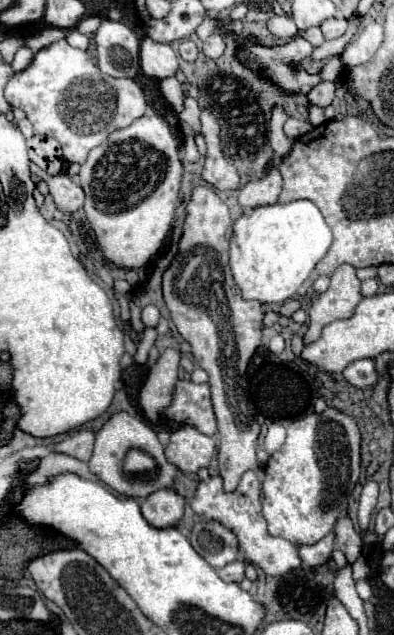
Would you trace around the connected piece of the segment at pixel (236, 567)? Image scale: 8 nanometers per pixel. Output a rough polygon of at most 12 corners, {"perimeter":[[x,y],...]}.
{"perimeter":[[232,561],[218,569],[224,581],[240,583],[244,579],[244,563]]}

